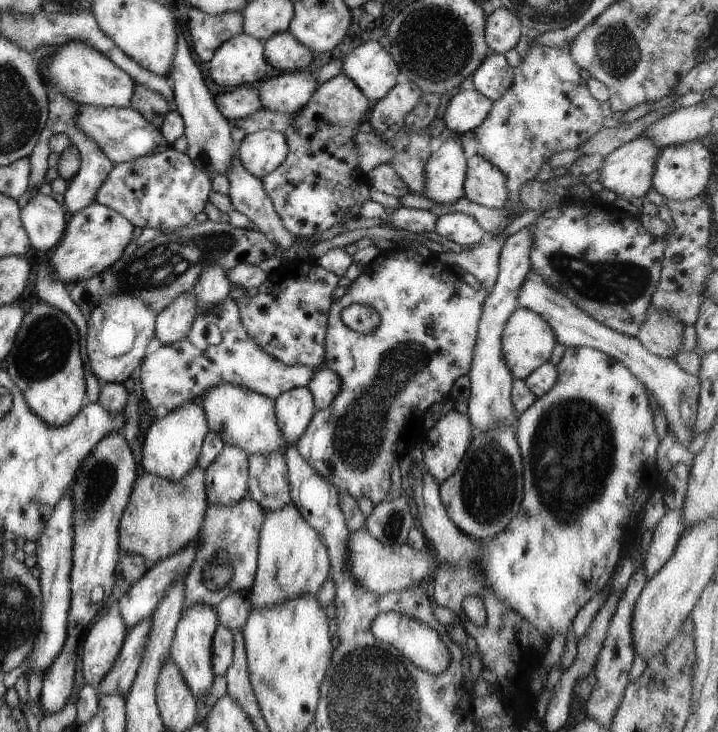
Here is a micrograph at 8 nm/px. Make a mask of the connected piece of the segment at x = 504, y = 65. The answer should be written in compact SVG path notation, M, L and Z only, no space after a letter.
M489 52L472 72L473 88L483 96L496 101L512 83L513 69L501 53Z

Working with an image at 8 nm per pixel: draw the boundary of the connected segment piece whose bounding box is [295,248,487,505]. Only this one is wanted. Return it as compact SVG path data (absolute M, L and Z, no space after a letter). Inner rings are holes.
M381 248L351 281L347 292L334 299L327 313L322 366L344 377L329 406L313 413L295 447L301 458L325 477L337 492L350 494L356 499L365 496L373 505L390 497L389 474L391 465L397 461L401 436L409 434L413 428L413 436L417 432L418 440L422 440L425 434L423 412L435 402L447 399L453 382L469 372L486 296L484 287L478 292L473 290L461 280L454 267L443 264L436 256L425 256L419 250L408 248ZM355 303L371 307L380 316L377 326L369 334L351 330L341 320L341 311Z

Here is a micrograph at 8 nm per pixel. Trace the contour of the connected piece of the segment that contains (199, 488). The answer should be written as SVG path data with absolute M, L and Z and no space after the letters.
M195 465L189 472L176 481L145 473L135 479L127 504L118 524L118 554L133 553L142 556L145 561L160 561L179 549L189 545L198 535L206 508L204 470Z

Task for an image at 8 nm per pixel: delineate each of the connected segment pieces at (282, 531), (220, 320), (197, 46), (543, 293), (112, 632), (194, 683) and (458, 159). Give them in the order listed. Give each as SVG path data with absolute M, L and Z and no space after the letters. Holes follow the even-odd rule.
M291 502L279 510L266 511L258 534L258 553L256 558L256 571L249 592L250 608L267 609L277 603L287 601L299 595L315 595L325 579L329 578L330 562L325 545L312 526L301 516Z
M225 297L217 306L207 311L198 312L189 332L182 339L168 345L162 345L157 351L146 354L139 365L139 380L142 384L142 395L146 406L162 413L175 410L189 401L197 400L198 397L203 396L219 383L239 385L243 389L274 399L286 390L305 387L314 371L305 365L289 366L270 357L258 346L253 337L247 334L245 327L241 324L236 302ZM213 330L219 334L219 344L207 344L207 340L205 340L205 334L213 332Z
M189 7L186 27L193 52L201 62L207 62L222 42L242 32L242 14L241 11L231 11L208 15Z
M527 271L516 298L516 306L530 310L544 318L553 329L556 342L564 344L566 347L589 347L603 351L607 356L623 363L627 370L651 392L658 406L663 410L668 432L683 446L689 446L695 437L694 424L700 391L698 375L686 373L675 364L672 358L658 357L647 352L636 337L628 337L604 327L575 306L572 300L567 299L557 289L547 284L535 271Z
M115 608L102 612L85 632L81 646L81 672L85 685L101 682L120 651L127 632Z
M195 603L182 610L174 628L173 638L168 650L169 656L177 665L187 688L195 698L196 696L203 696L203 694L207 696L211 682L213 682L211 643L217 625L215 606Z
M447 140L435 152L426 158L423 174L424 185L420 193L427 201L435 205L452 205L464 196L464 178L466 159L459 141Z

